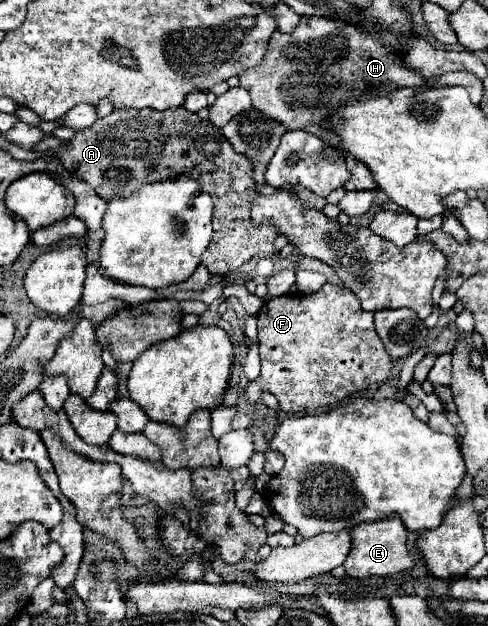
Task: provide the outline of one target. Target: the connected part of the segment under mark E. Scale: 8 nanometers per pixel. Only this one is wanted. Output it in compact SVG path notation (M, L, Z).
M399 516L381 518L375 522L359 524L351 530L351 552L343 562L347 576L367 578L367 576L387 576L411 570L415 566L415 556L407 550L407 528L401 524Z

